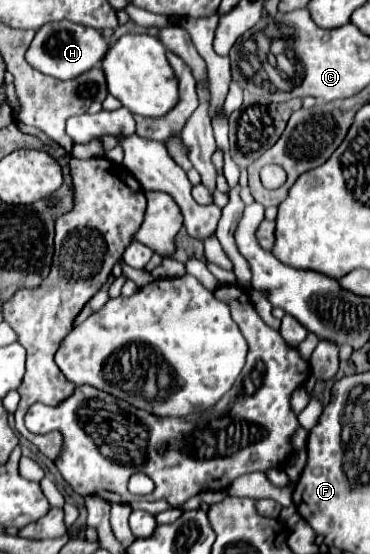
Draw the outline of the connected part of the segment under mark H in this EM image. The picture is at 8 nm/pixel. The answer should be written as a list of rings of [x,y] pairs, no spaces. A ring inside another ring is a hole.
[[[53,21],[53,23],[45,23],[35,33],[35,39],[31,41],[25,57],[31,67],[39,69],[45,75],[57,79],[75,79],[77,75],[83,75],[85,71],[99,67],[107,49],[109,49],[109,41],[101,35],[101,31],[71,21]]]

